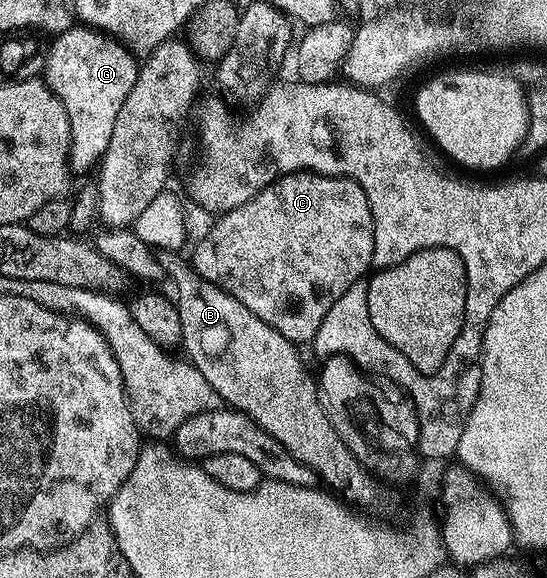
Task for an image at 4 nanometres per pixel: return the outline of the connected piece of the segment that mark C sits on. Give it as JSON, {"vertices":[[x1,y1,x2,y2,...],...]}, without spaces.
{"vertices":[[293,171,290,175,281,175,266,189,259,191,253,199,240,207,235,207,232,211,223,212,217,219,220,220,205,233,204,240,196,247,196,252,190,255,192,268,206,281,217,283,222,290,230,292,234,298,242,301,242,305,246,305,246,309,250,309,250,313,266,321,266,325,278,329,282,337,297,345,311,344,315,340,318,325,322,325,322,317,330,313,330,305,334,305,334,301,338,301,338,297,342,297,342,293,346,293,350,285,360,283,369,274,368,267,373,266,374,225,370,213,370,201,366,201,362,185,358,185,353,179,345,179,339,175,317,175,315,171]]}

